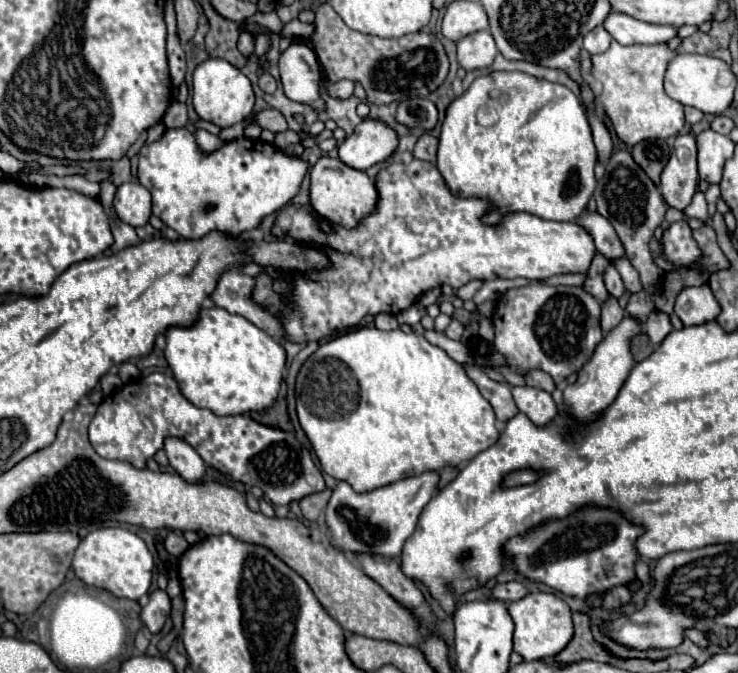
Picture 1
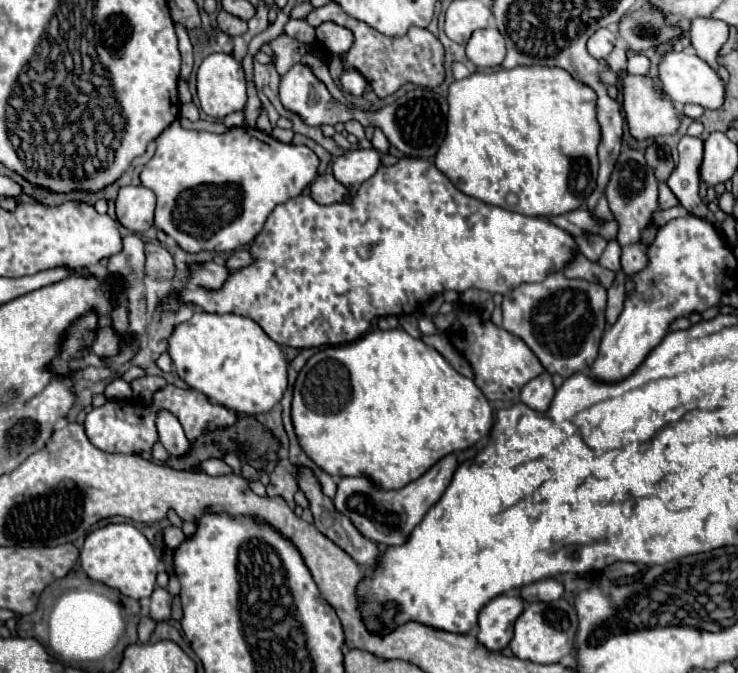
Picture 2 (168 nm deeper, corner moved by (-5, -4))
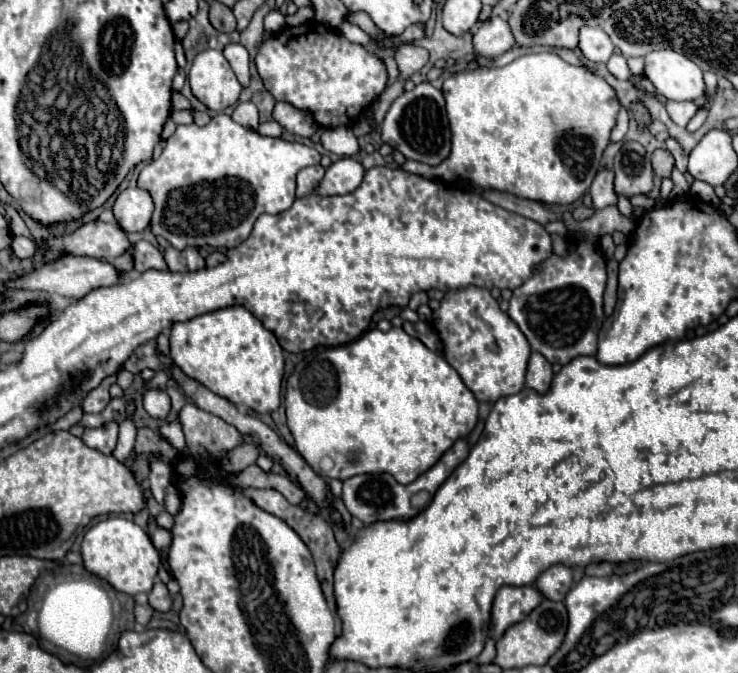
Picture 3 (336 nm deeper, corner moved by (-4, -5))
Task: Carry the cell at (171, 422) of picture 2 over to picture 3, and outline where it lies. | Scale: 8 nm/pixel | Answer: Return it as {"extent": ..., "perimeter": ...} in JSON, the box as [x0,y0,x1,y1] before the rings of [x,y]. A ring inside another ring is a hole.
{"extent":[143,388,171,418],"perimeter":[[[147,388],[143,392],[143,408],[151,418],[167,418],[171,410],[171,402],[167,392],[159,388]]]}

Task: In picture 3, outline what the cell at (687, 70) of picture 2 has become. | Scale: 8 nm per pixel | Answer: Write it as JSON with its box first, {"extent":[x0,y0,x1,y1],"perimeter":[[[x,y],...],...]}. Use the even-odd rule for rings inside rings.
{"extent":[643,48,705,100],"perimeter":[[[671,48],[645,54],[643,76],[669,100],[695,100],[705,94],[703,72],[699,66]]]}

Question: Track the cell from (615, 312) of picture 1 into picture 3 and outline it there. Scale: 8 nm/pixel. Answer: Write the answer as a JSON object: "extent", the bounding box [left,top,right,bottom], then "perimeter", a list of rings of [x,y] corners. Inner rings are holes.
{"extent":[603,260,617,316],"perimeter":[[[607,260],[607,288],[603,298],[605,316],[613,314],[615,302],[617,302],[617,260]]]}

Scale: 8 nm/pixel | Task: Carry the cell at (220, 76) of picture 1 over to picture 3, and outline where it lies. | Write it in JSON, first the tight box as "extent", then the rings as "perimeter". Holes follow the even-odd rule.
{"extent":[189,48,241,112],"perimeter":[[[211,48],[199,52],[193,58],[189,84],[193,96],[213,112],[223,112],[227,106],[233,106],[241,92],[241,84],[235,78],[223,52]]]}

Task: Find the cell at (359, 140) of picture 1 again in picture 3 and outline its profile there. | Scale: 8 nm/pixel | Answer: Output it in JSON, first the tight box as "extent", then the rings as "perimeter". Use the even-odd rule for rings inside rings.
{"extent":[315,158,363,196],"perimeter":[[[341,158],[333,162],[327,170],[323,180],[317,184],[315,194],[319,196],[341,196],[353,192],[359,182],[363,180],[363,166],[355,158]]]}

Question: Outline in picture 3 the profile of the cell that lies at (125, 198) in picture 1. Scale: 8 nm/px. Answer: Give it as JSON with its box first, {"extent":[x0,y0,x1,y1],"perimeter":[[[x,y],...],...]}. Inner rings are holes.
{"extent":[113,188,153,232],"perimeter":[[[127,188],[119,192],[113,204],[113,214],[125,232],[141,232],[151,222],[153,200],[141,188]]]}

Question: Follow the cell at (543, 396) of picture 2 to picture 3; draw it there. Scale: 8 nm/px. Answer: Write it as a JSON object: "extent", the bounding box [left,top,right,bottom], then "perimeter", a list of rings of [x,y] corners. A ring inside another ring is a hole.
{"extent":[525,352,553,394],"perimeter":[[[531,352],[529,366],[527,366],[527,376],[525,376],[525,384],[543,394],[543,390],[547,390],[547,386],[551,384],[551,378],[553,378],[551,364],[543,358],[543,354]]]}

